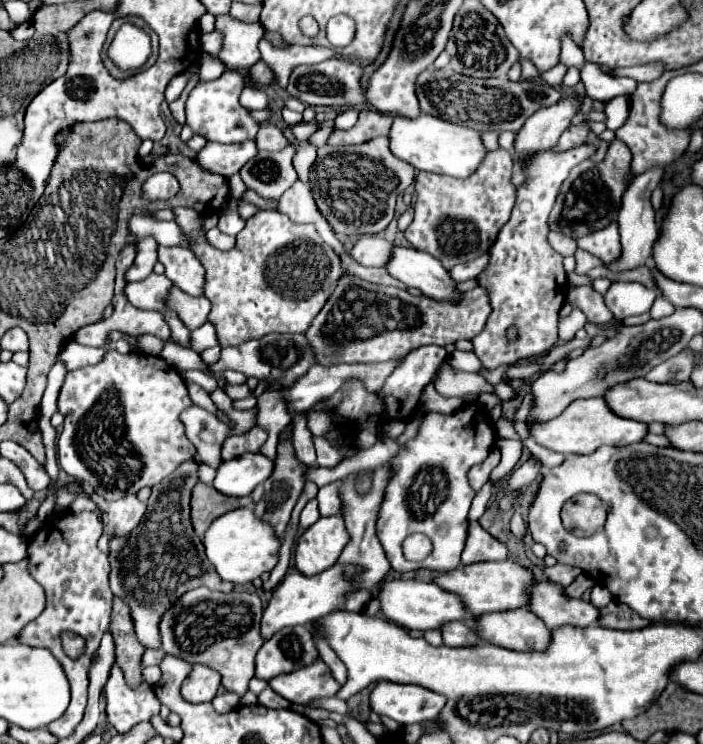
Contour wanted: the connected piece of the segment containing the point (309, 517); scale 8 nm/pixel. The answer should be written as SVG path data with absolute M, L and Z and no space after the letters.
M311 499L311 501L305 505L305 509L301 511L301 521L299 521L299 525L301 525L303 529L307 529L307 527L311 527L319 517L321 517L321 515L319 515L319 509L317 509L317 499Z

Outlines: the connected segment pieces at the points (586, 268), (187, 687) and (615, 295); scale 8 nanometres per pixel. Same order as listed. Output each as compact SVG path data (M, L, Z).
M577 249L577 253L575 253L575 259L577 259L575 273L579 275L585 275L585 273L589 273L593 267L601 267L601 265L605 265L605 263L603 263L599 257L595 257L595 255L591 255L591 253L583 251L583 249Z
M195 663L191 665L191 673L183 681L181 695L191 703L205 703L217 695L221 685L221 675L207 665Z
M613 283L613 287L605 293L605 303L615 319L625 319L647 313L655 297L657 293L641 283Z

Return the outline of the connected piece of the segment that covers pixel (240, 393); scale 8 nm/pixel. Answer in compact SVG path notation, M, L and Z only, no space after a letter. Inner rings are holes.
M227 385L225 391L231 399L245 399L251 395L251 389L247 385Z

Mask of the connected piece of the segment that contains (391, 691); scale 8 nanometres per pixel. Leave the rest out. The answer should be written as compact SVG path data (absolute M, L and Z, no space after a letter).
M379 681L371 691L371 709L377 715L387 715L401 725L421 723L439 717L447 699L419 685L399 685Z

